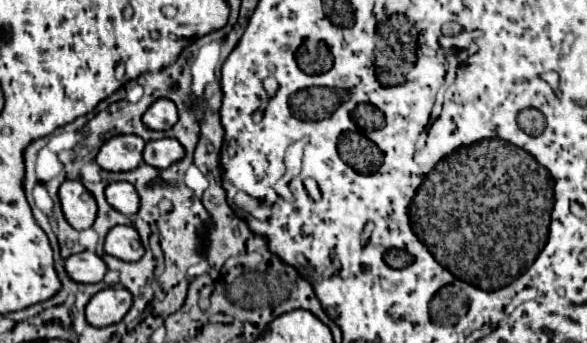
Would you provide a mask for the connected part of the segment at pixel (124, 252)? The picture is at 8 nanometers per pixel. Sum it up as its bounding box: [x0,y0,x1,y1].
[104,225,144,261]

